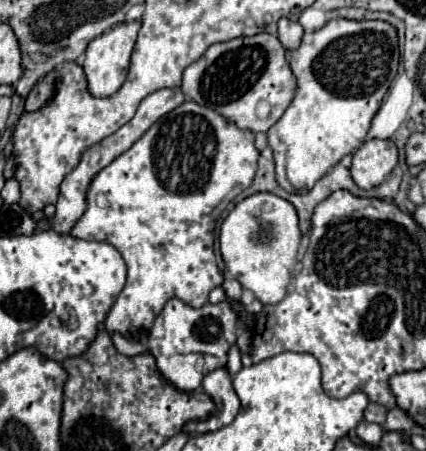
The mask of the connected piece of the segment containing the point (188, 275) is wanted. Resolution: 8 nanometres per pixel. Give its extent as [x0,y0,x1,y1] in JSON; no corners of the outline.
[69,101,259,339]

